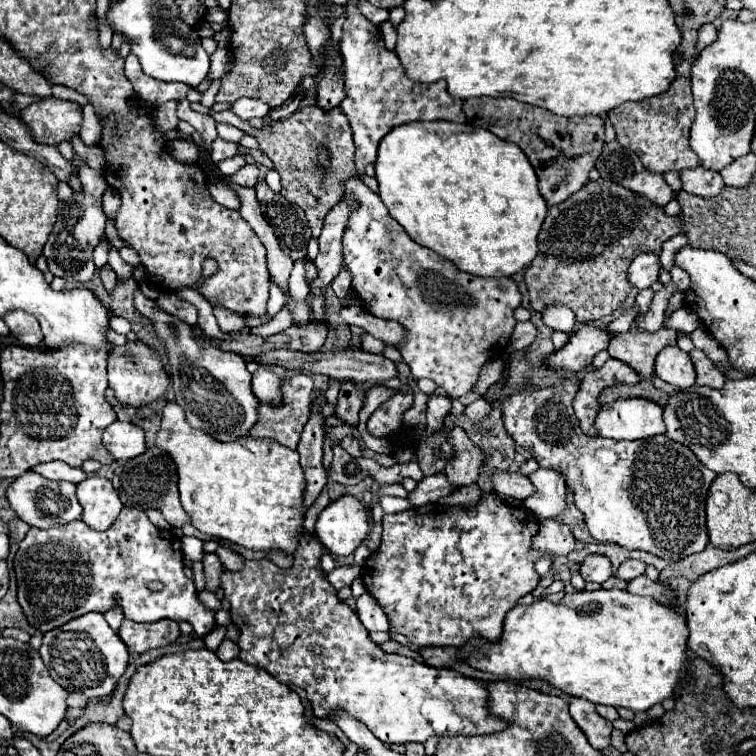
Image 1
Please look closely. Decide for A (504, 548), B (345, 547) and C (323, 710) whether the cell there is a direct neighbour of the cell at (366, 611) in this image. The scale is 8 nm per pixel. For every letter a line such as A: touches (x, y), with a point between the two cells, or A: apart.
A: touches (381, 607)
B: apart
C: touches (360, 621)

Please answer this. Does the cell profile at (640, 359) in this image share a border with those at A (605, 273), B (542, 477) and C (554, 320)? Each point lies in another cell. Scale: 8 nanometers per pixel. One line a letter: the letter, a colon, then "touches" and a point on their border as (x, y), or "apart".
A: apart
B: apart
C: apart

